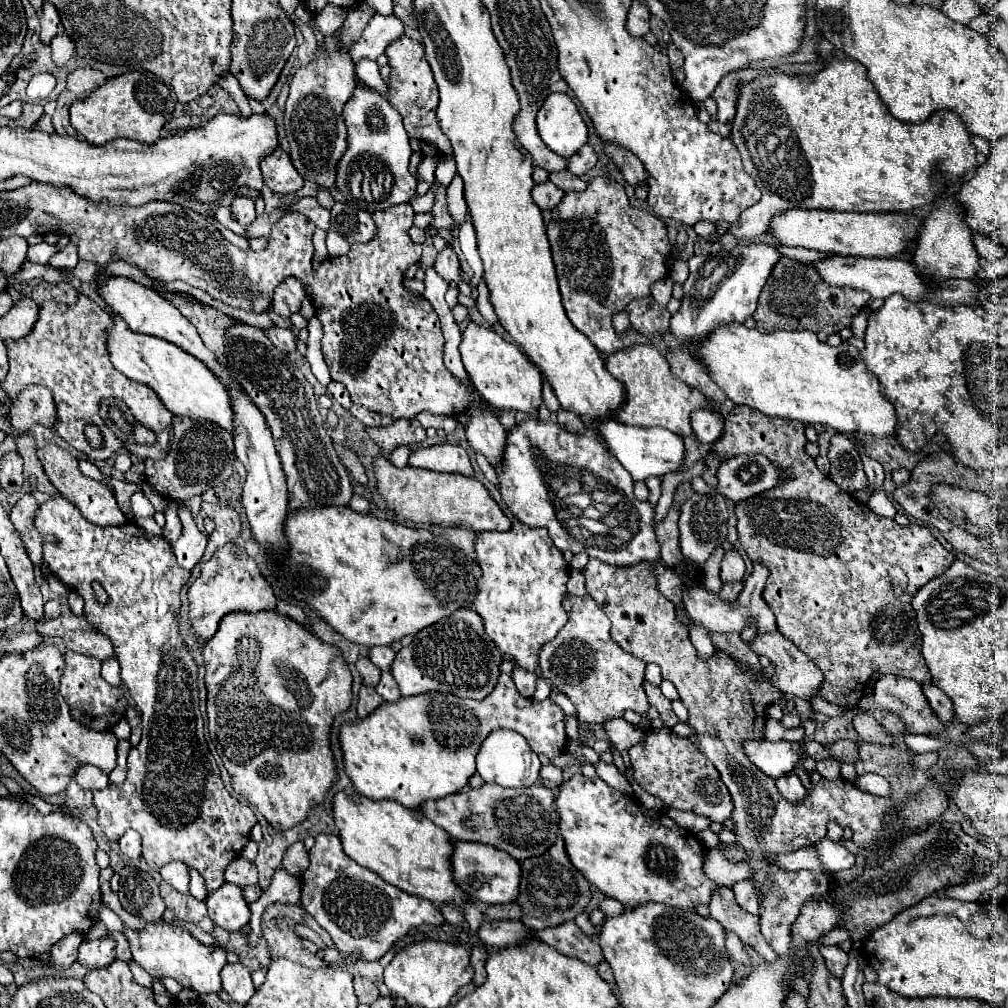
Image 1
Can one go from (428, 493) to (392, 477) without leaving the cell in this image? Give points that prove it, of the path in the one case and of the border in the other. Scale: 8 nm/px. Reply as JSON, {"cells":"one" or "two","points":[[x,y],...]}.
{"cells":"one","points":[[414,477]]}

